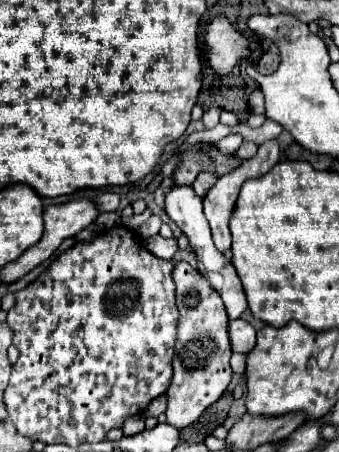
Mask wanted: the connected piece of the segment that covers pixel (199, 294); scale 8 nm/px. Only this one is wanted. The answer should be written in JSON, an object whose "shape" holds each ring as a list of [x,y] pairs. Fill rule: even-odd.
{"shape":[[[186,261],[174,265],[174,283],[176,283],[176,305],[180,311],[178,323],[178,339],[176,339],[176,355],[172,361],[174,379],[168,395],[166,417],[168,423],[176,429],[184,429],[192,425],[206,407],[216,403],[220,395],[226,391],[232,369],[230,369],[230,339],[228,339],[228,315],[222,305],[222,299],[210,287],[210,283]]]}

